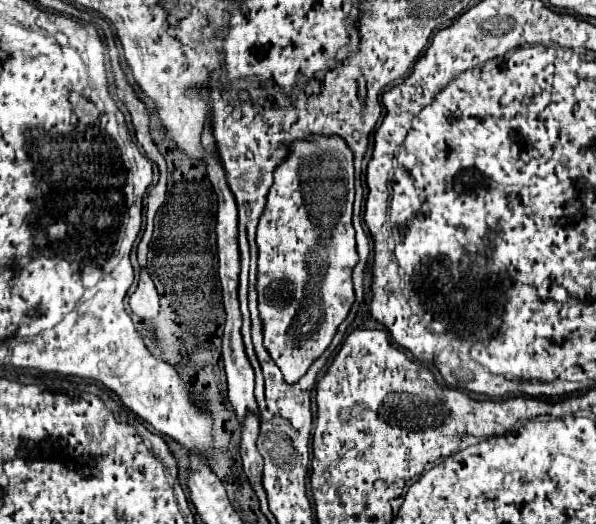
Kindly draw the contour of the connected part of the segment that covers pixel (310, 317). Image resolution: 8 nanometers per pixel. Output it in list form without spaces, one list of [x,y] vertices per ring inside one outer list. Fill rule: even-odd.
[[[315,135],[303,141],[295,141],[291,145],[289,159],[275,171],[275,181],[267,195],[267,207],[257,225],[257,245],[261,247],[257,293],[265,349],[279,365],[287,383],[295,383],[299,377],[303,377],[309,365],[327,349],[337,327],[347,317],[355,301],[351,271],[359,257],[355,251],[355,229],[351,225],[353,195],[353,153],[337,135]]]

